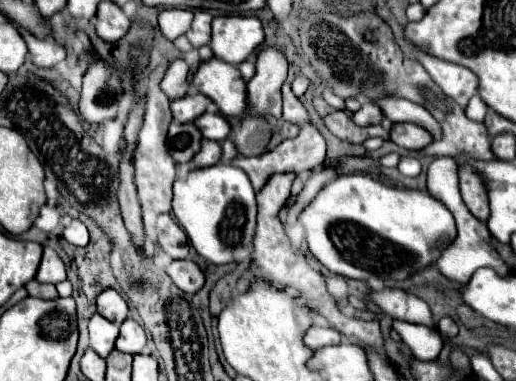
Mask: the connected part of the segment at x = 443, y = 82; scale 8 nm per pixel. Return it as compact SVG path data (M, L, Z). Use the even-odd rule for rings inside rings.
M416 51L416 59L424 65L432 81L450 97L454 99L462 109L466 109L470 97L476 93L476 77L470 73L470 69L460 65L450 65L448 61L438 61L436 57L430 57L426 53Z

